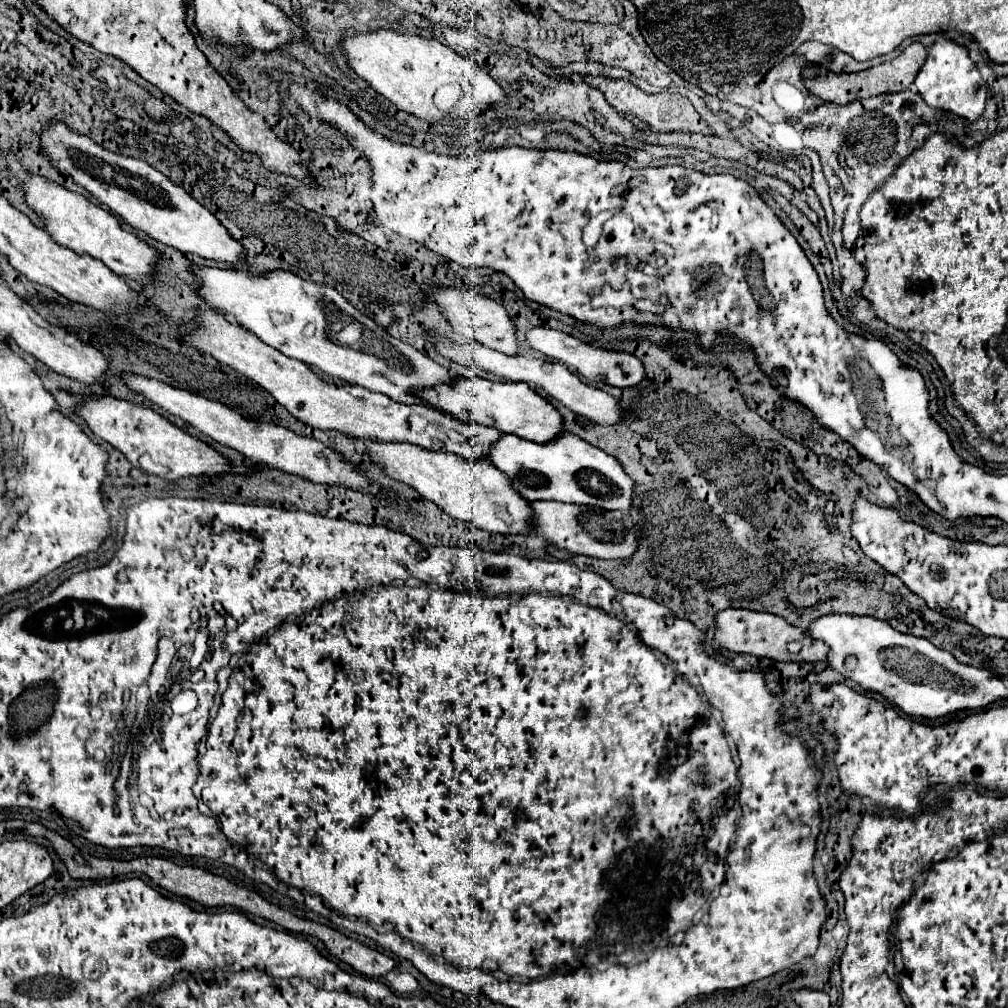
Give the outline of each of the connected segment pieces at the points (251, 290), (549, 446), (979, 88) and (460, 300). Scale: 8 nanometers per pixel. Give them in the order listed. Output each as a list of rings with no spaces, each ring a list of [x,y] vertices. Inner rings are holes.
[[[192,265],[188,275],[196,281],[196,295],[206,307],[222,315],[234,315],[238,325],[254,333],[266,345],[292,359],[300,359],[308,367],[316,367],[334,379],[384,393],[398,403],[420,403],[412,391],[438,383],[450,383],[452,379],[446,369],[414,347],[390,337],[382,327],[356,311],[336,289],[328,285],[306,281],[284,269],[254,275],[246,269]],[[346,327],[358,329],[360,339],[354,343],[344,341],[342,331]]]
[[[562,431],[556,439],[544,445],[516,435],[502,435],[496,441],[496,447],[492,447],[488,463],[508,475],[512,489],[530,501],[544,499],[622,511],[630,509],[632,503],[632,479],[624,473],[622,465],[612,455],[568,431]]]
[[[938,37],[936,43],[928,51],[928,59],[914,81],[918,93],[930,107],[952,111],[968,121],[976,121],[984,113],[986,103],[986,85],[980,77],[978,67],[972,63],[968,49],[964,45],[954,43],[952,39]]]
[[[432,287],[430,299],[440,307],[444,319],[450,323],[450,327],[456,333],[468,335],[474,341],[480,341],[484,347],[500,351],[504,355],[516,355],[518,353],[514,323],[512,323],[510,315],[506,313],[506,309],[500,303],[496,303],[494,299],[478,295],[474,291],[456,289],[456,287]]]

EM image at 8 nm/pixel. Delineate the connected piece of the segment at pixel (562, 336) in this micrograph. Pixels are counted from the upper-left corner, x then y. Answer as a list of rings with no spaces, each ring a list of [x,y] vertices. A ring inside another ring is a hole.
[[[534,327],[526,333],[526,341],[528,341],[530,349],[534,349],[546,357],[558,359],[560,363],[564,363],[566,367],[572,367],[578,375],[586,377],[592,383],[608,383],[614,387],[632,387],[632,385],[638,385],[644,377],[642,363],[634,355],[624,353],[624,351],[608,351],[608,349],[592,347],[564,331],[554,331],[550,327]]]

